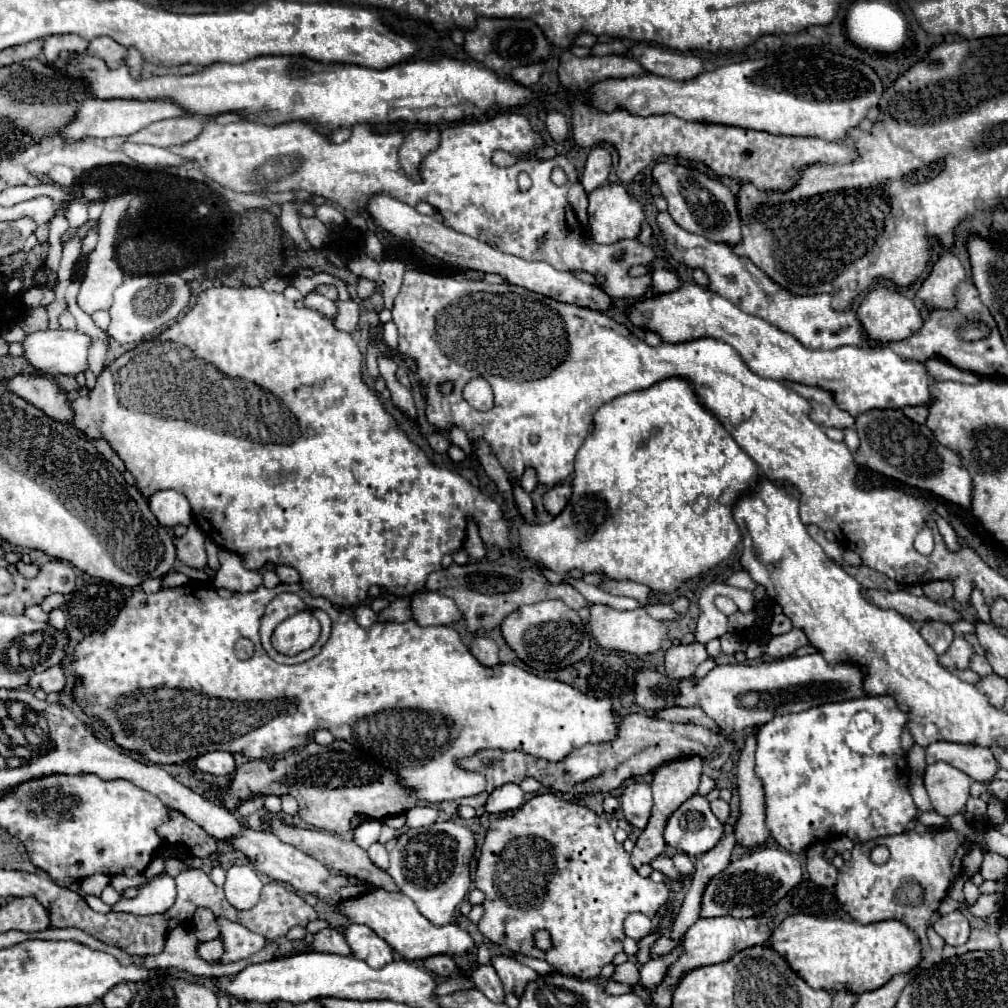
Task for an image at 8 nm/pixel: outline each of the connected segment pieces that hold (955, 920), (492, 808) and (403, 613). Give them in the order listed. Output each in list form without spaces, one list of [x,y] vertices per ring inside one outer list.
[[[952,912],[946,916],[940,916],[940,920],[934,924],[934,930],[942,936],[942,940],[950,946],[960,946],[970,936],[970,924],[962,912]]]
[[[506,784],[494,790],[488,796],[488,802],[484,804],[486,814],[502,814],[508,810],[516,810],[524,804],[524,792],[518,784]]]
[[[396,598],[388,608],[384,608],[378,614],[380,622],[406,622],[410,620],[410,600],[408,598]]]

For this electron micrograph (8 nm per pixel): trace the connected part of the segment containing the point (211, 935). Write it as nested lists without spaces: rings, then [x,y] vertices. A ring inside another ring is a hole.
[[[198,910],[198,914],[194,916],[194,934],[198,940],[208,942],[208,940],[216,940],[220,938],[220,928],[218,922],[214,918],[214,914],[210,914],[210,910]]]

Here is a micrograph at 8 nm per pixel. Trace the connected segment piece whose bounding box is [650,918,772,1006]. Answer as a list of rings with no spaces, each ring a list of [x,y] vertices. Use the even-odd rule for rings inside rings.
[[[702,918],[698,920],[688,932],[686,932],[686,954],[674,962],[674,966],[670,966],[670,974],[666,974],[662,986],[658,986],[658,990],[654,990],[652,1002],[656,1002],[658,1006],[670,1006],[672,1004],[672,992],[676,990],[680,978],[700,966],[708,966],[708,964],[720,964],[726,962],[728,958],[732,958],[736,952],[756,946],[756,944],[764,944],[770,938],[770,920],[768,918]]]

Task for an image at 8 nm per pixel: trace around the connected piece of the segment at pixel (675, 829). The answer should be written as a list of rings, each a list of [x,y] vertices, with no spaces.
[[[692,796],[690,800],[686,800],[670,818],[664,830],[664,838],[666,844],[670,848],[674,848],[676,852],[684,852],[688,856],[702,856],[704,852],[708,852],[710,848],[714,848],[718,844],[722,836],[722,824],[718,822],[718,818],[712,814],[710,804],[704,796]]]

